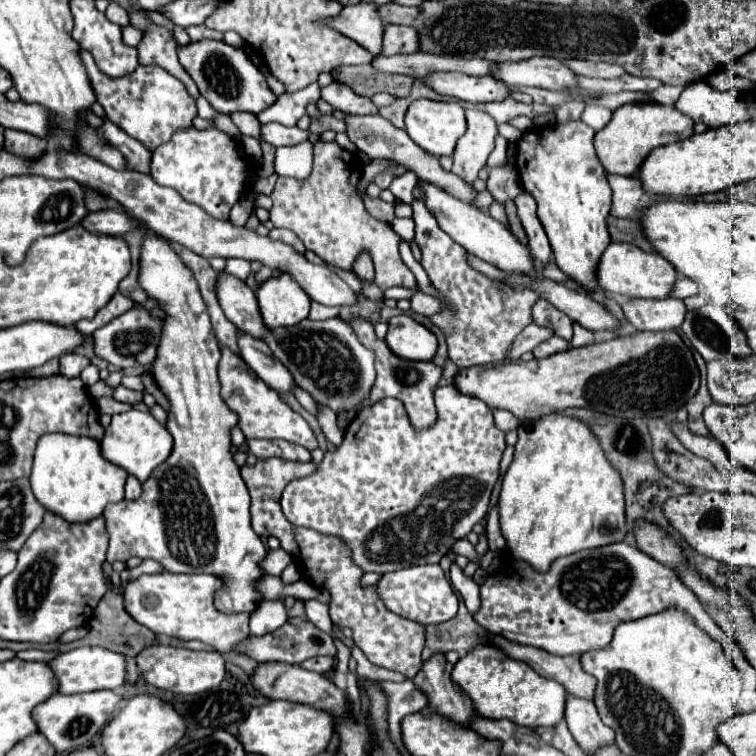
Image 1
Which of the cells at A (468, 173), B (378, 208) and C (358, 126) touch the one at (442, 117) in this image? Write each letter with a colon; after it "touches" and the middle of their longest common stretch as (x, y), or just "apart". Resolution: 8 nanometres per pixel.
A: touches (463, 134)
B: apart
C: touches (418, 144)

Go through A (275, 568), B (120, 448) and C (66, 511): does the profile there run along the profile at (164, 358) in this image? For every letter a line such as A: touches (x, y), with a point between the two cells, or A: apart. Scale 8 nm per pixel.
A: touches (261, 560)
B: touches (166, 457)
C: touches (110, 505)

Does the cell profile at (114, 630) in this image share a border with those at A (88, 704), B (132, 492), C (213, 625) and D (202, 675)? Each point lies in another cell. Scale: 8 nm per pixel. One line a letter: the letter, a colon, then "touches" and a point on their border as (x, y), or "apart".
A: apart
B: apart
C: touches (137, 620)
D: touches (145, 648)

